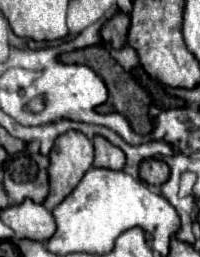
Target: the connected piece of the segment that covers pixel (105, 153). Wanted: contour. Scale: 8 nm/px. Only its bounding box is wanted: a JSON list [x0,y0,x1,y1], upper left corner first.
[94,136,124,170]

